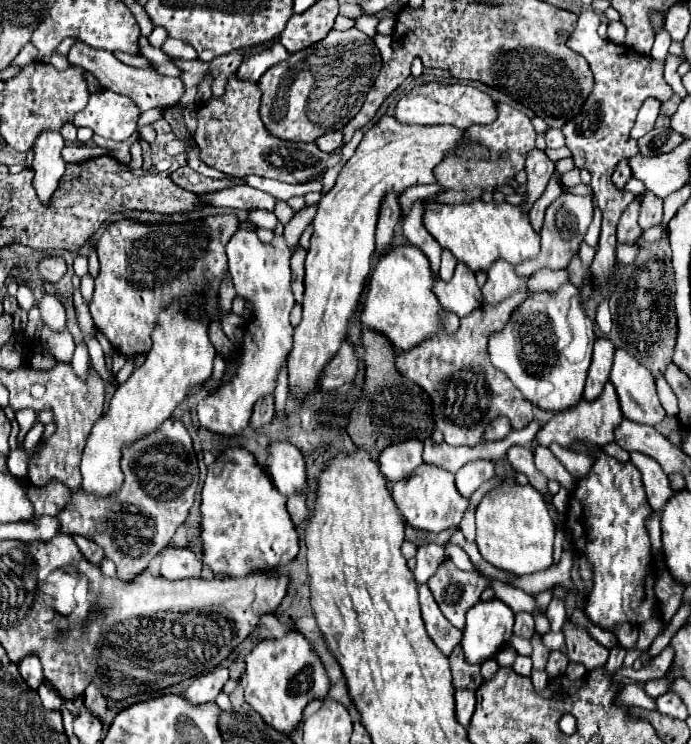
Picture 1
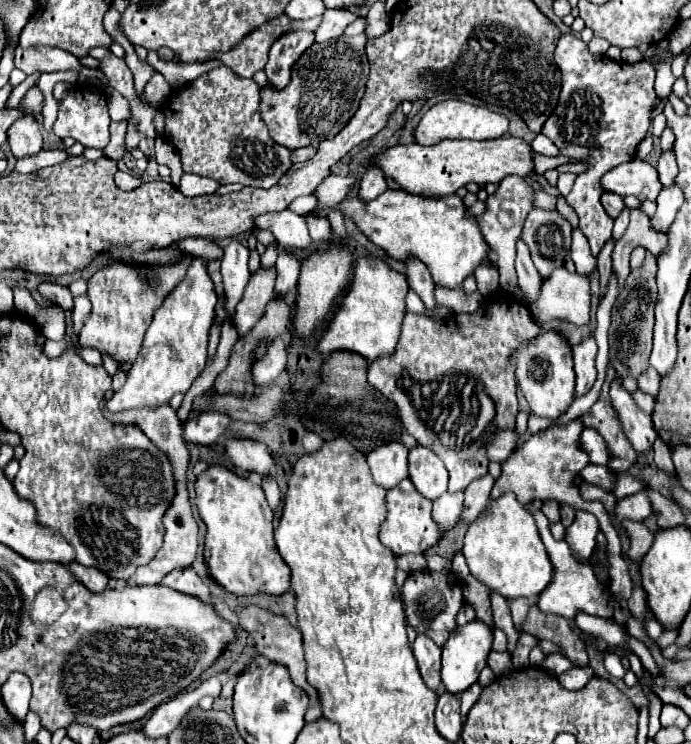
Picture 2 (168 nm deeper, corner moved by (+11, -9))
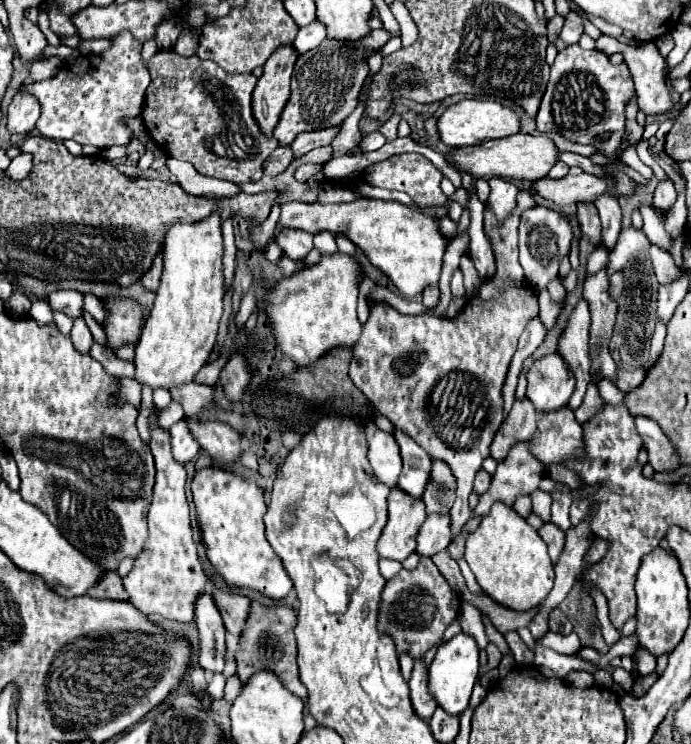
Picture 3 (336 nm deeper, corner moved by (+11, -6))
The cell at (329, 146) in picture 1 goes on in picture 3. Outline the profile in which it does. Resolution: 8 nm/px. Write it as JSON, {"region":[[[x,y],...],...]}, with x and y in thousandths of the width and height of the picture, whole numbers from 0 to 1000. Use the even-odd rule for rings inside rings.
{"region":[[[402,198],[391,208],[391,214],[382,219],[382,235],[402,235],[402,233],[408,233],[423,216],[425,216],[423,200],[420,198]]]}

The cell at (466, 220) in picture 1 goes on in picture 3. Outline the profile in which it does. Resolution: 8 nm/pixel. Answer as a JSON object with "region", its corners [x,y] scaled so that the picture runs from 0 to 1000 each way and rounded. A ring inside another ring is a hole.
{"region":[[[515,267],[509,273],[437,273],[423,270],[408,276],[402,305],[437,308],[446,313],[483,310],[492,313],[495,302],[501,316],[518,329],[553,367],[588,397],[599,399],[611,394],[616,383],[634,383],[640,364],[640,345],[645,340],[645,316],[637,313],[637,294],[631,289],[616,289],[593,276],[579,270],[553,270],[553,267]]]}

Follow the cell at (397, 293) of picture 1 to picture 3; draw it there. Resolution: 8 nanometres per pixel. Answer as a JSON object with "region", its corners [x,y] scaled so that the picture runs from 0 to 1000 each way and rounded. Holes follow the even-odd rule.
{"region":[[[498,340],[469,343],[463,353],[411,372],[382,405],[397,440],[394,450],[411,477],[428,491],[452,491],[463,477],[483,466],[512,466],[524,445],[524,434],[515,423],[524,375],[527,362],[518,348]]]}

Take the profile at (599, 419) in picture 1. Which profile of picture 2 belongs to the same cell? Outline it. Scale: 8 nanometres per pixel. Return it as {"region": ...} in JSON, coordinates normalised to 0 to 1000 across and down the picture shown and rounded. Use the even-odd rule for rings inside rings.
{"region":[[[828,565],[819,573],[802,573],[770,583],[747,608],[726,624],[726,640],[718,645],[718,653],[732,661],[744,661],[753,677],[764,677],[776,669],[781,672],[808,672],[813,677],[825,677],[836,685],[863,688],[874,683],[868,675],[848,675],[839,669],[836,656],[831,653],[831,642],[836,634],[851,626],[851,610],[839,605],[839,578],[845,578],[842,565]]]}

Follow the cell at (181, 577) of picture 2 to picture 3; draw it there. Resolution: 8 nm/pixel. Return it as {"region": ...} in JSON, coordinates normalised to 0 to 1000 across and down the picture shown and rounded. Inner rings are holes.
{"region":[[[295,794],[295,800],[284,802],[284,837],[289,845],[289,864],[287,864],[287,880],[289,880],[289,897],[307,905],[321,905],[324,899],[324,837],[318,829],[318,821],[307,805]]]}

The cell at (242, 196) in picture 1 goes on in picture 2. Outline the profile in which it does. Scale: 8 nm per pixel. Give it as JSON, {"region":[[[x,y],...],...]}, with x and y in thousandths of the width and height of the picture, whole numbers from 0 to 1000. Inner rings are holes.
{"region":[[[420,282],[379,288],[376,293],[370,293],[370,304],[391,309],[399,317],[402,328],[414,336],[443,336],[452,328],[443,296]]]}

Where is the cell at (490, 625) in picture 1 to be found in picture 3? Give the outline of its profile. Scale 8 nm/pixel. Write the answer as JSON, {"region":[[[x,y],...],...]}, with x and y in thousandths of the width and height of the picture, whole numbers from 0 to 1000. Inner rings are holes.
{"region":[[[663,851],[651,862],[645,862],[634,870],[631,883],[622,894],[622,902],[619,902],[622,931],[634,942],[634,948],[643,950],[654,961],[666,961],[677,950],[683,923],[692,913],[692,897],[695,897],[692,878],[695,878],[695,872],[692,872],[692,864],[686,862],[686,856],[680,856],[674,851]]]}

